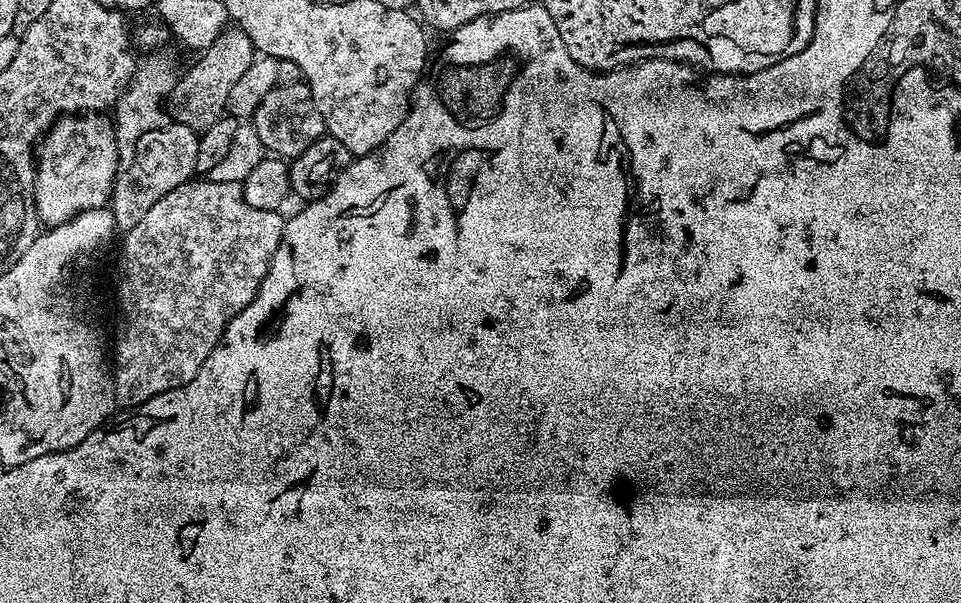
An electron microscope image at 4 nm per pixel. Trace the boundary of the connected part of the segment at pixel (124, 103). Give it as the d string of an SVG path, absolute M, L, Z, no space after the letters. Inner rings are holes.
M160 50L139 61L136 65L136 73L132 76L132 83L128 85L126 91L121 94L120 101L114 109L114 123L116 125L116 149L120 155L121 165L129 164L134 158L134 150L138 138L142 134L150 134L153 126L159 125L166 116L165 98L174 90L178 79L176 64L165 53ZM161 119L161 120L160 120ZM136 120L140 124L136 124Z

